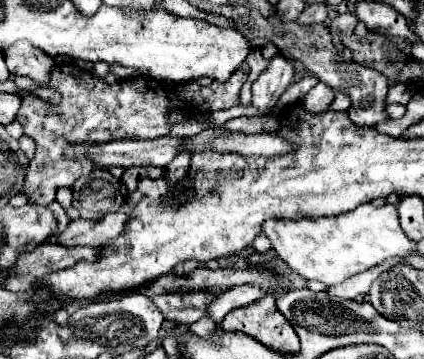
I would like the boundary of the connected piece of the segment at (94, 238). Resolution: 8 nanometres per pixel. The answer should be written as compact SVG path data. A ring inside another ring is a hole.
M123 202L117 212L105 214L103 218L73 220L63 234L51 236L49 242L63 246L103 246L107 240L117 238L123 232L127 218L131 218L131 210L135 210L135 206L131 206L131 202Z

